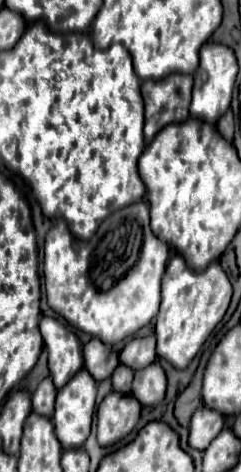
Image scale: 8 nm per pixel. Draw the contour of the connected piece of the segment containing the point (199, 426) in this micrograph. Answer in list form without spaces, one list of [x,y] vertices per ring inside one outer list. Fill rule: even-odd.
[[[207,406],[197,408],[189,426],[189,446],[197,450],[205,450],[211,444],[211,440],[223,430],[223,426],[225,426],[223,414]]]

